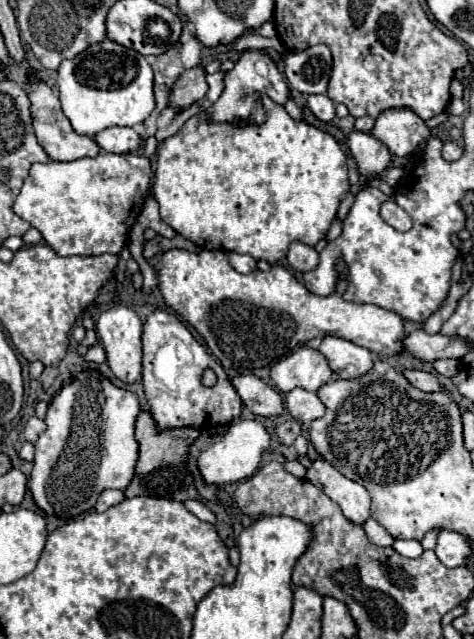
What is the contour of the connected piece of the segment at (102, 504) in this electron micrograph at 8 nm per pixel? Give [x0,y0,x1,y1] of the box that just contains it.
[96,489,126,513]

